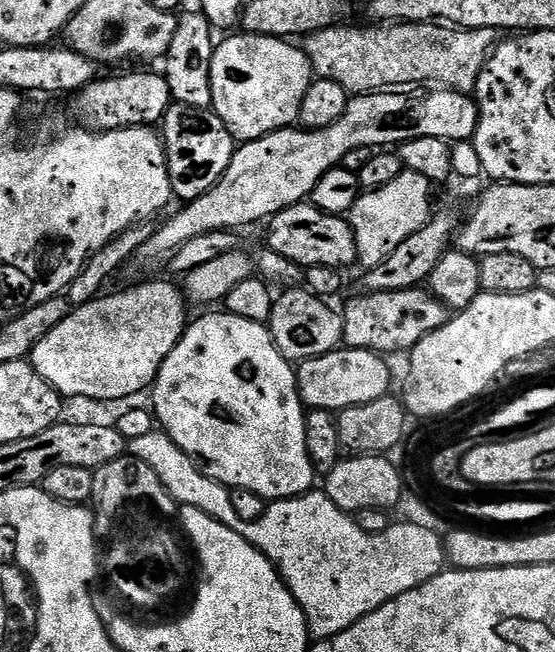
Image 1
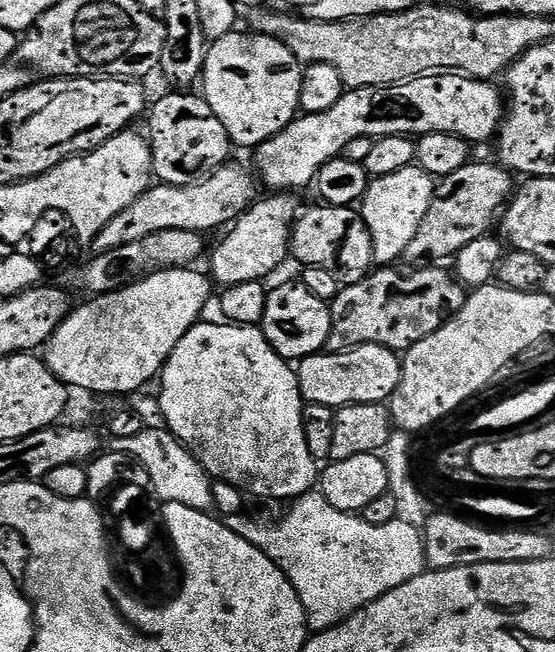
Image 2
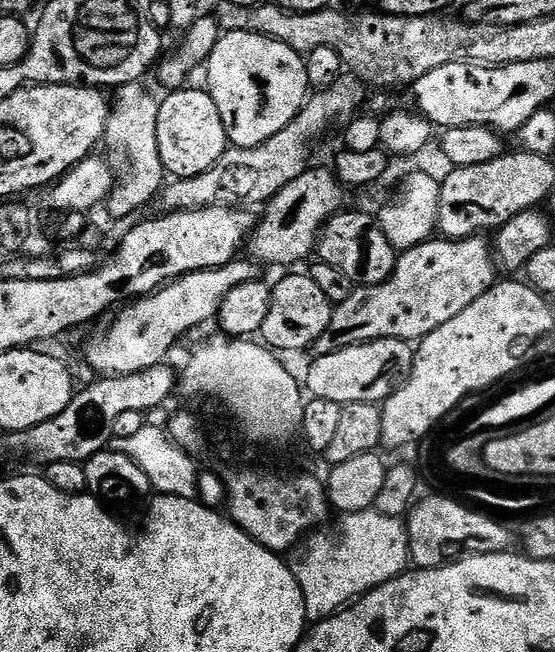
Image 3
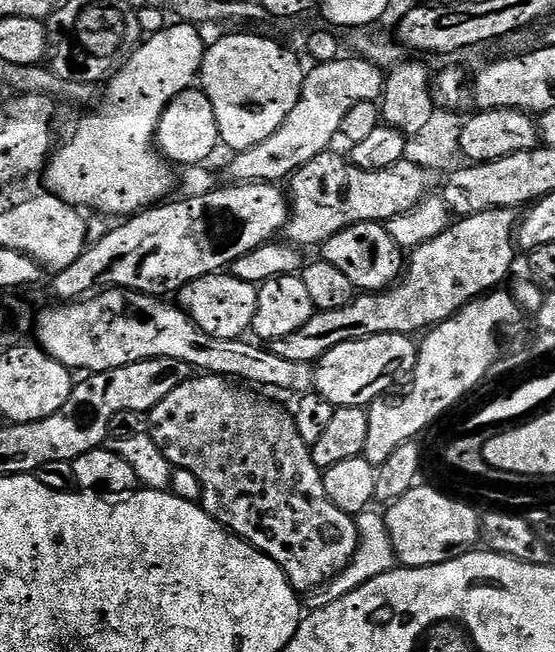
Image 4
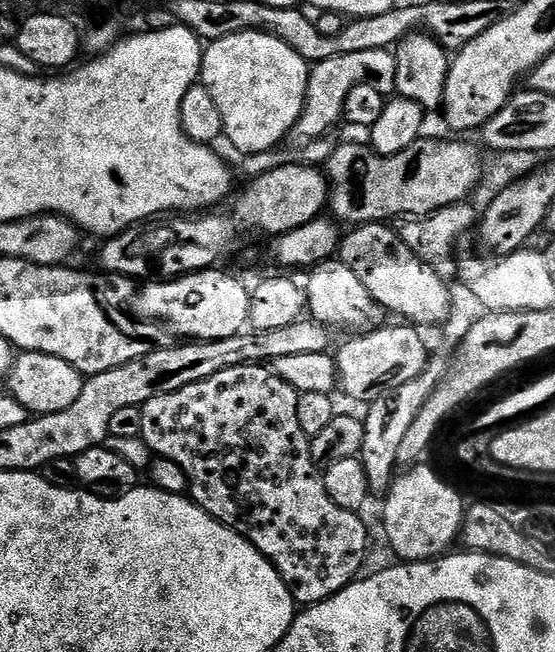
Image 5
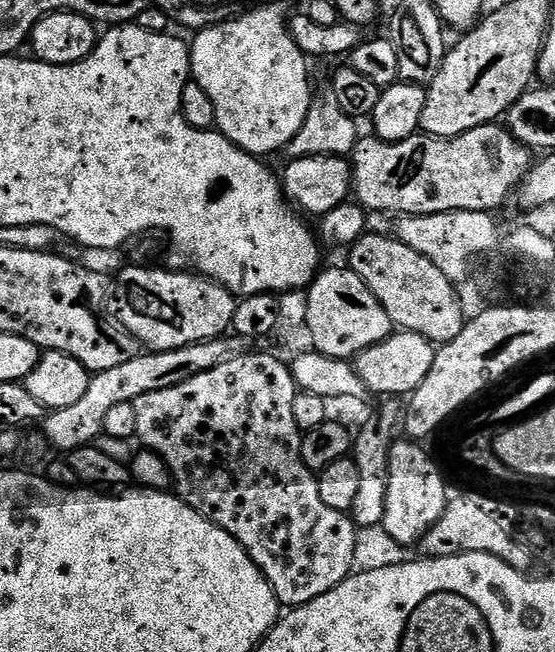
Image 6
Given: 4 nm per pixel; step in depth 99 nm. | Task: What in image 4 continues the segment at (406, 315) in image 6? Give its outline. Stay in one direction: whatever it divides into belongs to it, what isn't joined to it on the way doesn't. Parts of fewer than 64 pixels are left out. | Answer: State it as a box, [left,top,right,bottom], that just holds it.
[322,223,406,294]

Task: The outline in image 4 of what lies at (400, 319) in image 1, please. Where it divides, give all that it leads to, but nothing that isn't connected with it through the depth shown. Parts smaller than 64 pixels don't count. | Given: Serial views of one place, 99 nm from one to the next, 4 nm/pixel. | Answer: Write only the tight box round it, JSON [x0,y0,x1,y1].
[271,208,518,365]

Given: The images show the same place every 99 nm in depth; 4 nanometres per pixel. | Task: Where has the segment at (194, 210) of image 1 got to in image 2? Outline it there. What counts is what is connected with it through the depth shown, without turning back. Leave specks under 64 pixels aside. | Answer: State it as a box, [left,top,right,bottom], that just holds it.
[255,74,506,190]

